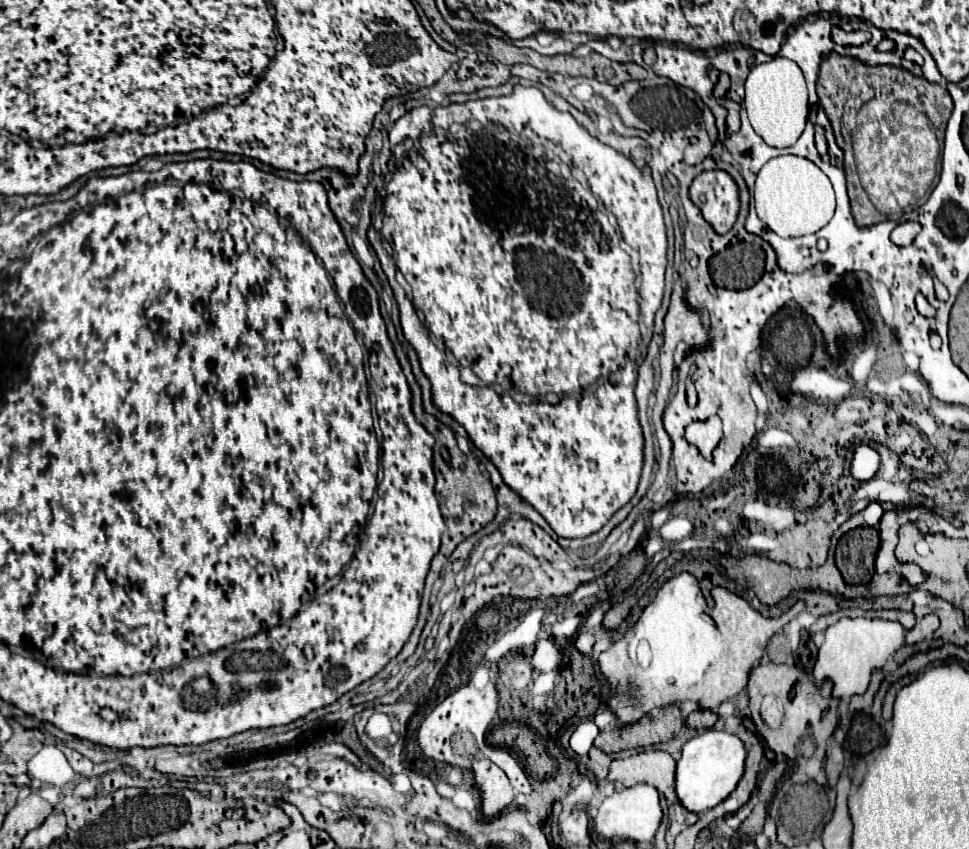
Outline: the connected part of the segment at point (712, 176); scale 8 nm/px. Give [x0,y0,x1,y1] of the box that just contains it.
[690,171,740,235]

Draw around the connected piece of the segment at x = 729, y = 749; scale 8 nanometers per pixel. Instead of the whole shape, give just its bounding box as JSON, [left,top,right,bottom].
[676,729,746,813]

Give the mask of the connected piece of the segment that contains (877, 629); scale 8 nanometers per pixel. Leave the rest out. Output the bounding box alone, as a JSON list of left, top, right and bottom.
[814,617,904,697]

